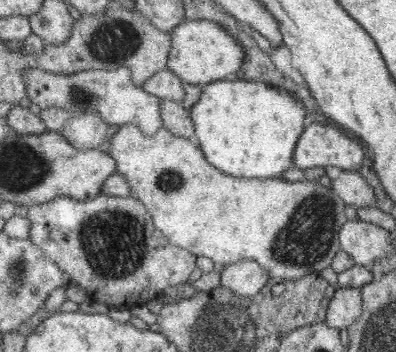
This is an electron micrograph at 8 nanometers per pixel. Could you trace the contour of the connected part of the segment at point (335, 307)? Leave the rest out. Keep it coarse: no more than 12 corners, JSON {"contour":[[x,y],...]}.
{"contour":[[339,286],[325,323],[340,330],[359,319],[361,287]]}

